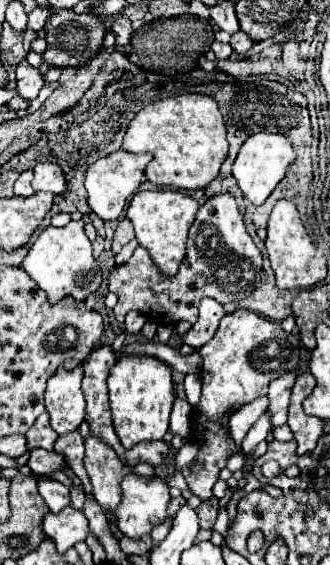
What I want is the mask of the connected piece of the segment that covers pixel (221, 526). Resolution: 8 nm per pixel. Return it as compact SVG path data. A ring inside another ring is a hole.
M223 507L218 511L217 520L213 526L213 530L219 532L223 537L225 537L228 525L229 525L228 512L226 507Z

